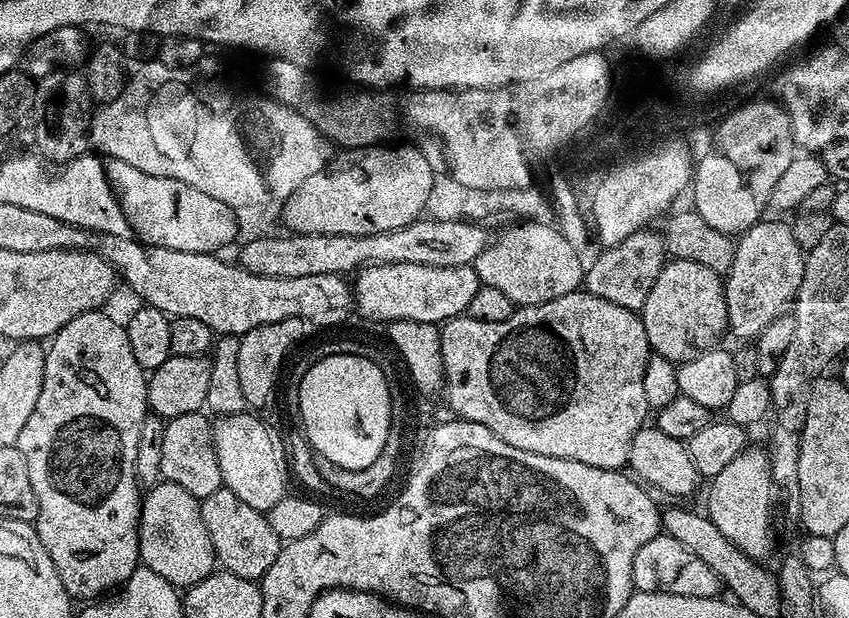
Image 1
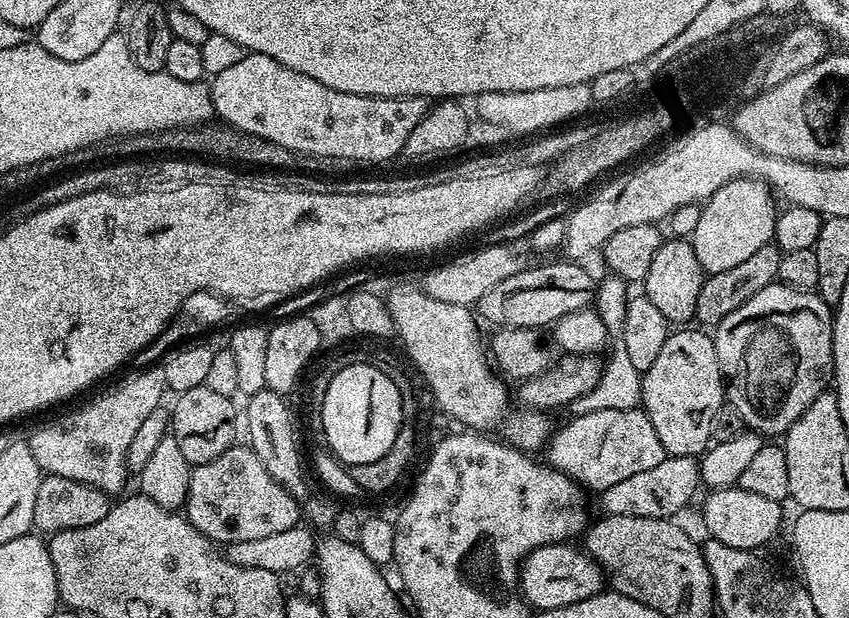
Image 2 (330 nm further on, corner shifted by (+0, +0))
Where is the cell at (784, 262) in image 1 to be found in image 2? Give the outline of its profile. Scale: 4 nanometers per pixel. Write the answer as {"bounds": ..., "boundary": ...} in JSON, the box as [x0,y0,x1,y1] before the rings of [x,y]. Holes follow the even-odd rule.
{"bounds":[715,282,833,438],"boundary":[[[773,282],[767,284],[762,290],[758,290],[758,294],[754,294],[754,298],[746,298],[746,302],[742,302],[742,306],[738,306],[736,310],[730,310],[730,314],[726,314],[726,318],[722,318],[722,322],[715,325],[716,353],[720,372],[724,375],[727,403],[738,406],[738,414],[742,414],[745,425],[751,431],[759,432],[764,438],[783,437],[784,433],[788,431],[788,427],[806,410],[806,406],[810,406],[810,402],[814,402],[814,398],[818,398],[818,394],[822,394],[829,387],[832,376],[833,315],[833,309],[815,291],[807,288],[795,288],[783,282]]]}

